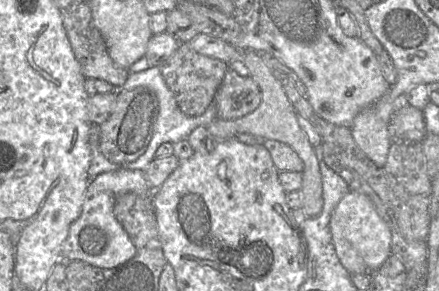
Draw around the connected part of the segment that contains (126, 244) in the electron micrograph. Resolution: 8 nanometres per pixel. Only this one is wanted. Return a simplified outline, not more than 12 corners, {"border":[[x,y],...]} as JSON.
{"border":[[145,171],[90,180],[63,243],[64,262],[98,268],[136,254],[113,213],[127,192],[152,197]]}

